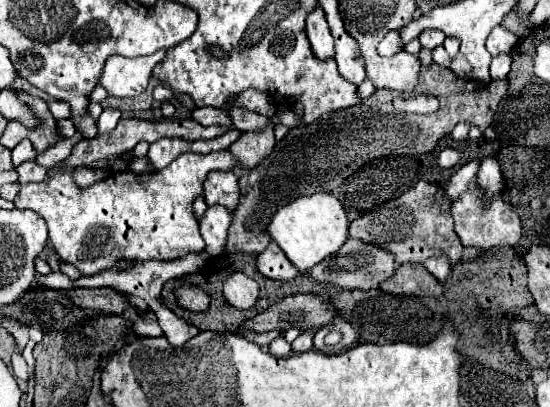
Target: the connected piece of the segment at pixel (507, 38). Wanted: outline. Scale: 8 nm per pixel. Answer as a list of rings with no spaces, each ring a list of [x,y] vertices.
[[[497,26],[493,28],[493,32],[487,38],[487,50],[491,52],[491,56],[499,56],[499,54],[509,54],[511,48],[517,44],[517,36],[511,34],[509,30]]]

